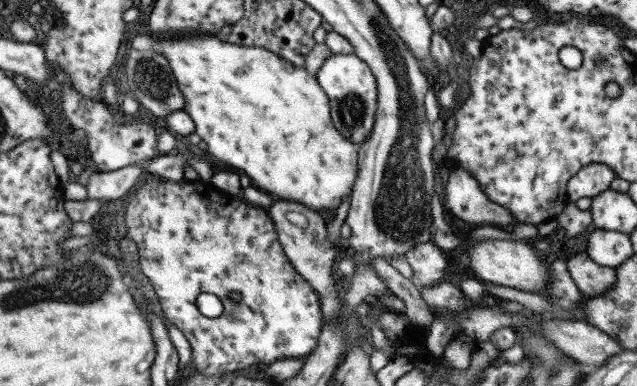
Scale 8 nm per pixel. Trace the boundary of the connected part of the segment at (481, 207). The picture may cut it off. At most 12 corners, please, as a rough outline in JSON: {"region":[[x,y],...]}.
{"region":[[450,167],[446,205],[467,222],[520,222],[488,200],[464,168]]}

